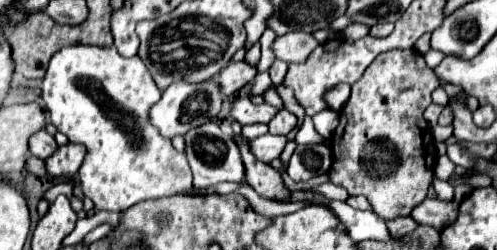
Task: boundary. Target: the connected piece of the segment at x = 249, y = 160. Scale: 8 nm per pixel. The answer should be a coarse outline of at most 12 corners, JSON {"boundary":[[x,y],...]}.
{"boundary":[[237,136],[245,182],[273,202],[289,202],[281,174],[257,162]]}

